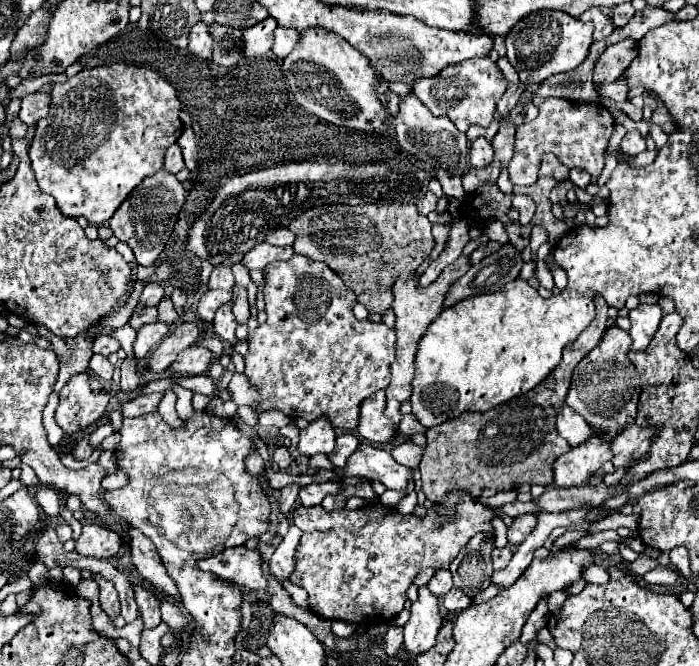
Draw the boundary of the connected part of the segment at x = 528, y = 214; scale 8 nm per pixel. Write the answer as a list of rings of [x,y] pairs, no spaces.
[[[522,194],[514,195],[512,207],[519,211],[519,221],[523,225],[527,225],[531,221],[536,210],[534,201],[529,196]]]

